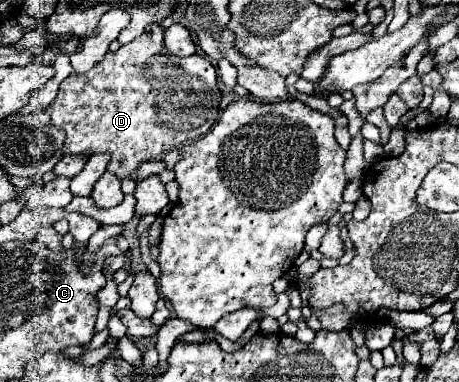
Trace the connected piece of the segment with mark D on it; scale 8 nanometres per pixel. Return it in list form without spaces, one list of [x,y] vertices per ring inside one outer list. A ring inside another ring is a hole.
[[[155,22],[153,26],[147,26],[145,32],[131,44],[119,46],[119,50],[105,54],[105,60],[93,66],[93,70],[85,74],[69,74],[61,82],[55,100],[45,108],[45,112],[51,116],[53,126],[59,126],[59,130],[65,132],[63,154],[89,156],[107,152],[111,156],[107,170],[121,180],[131,178],[137,182],[137,168],[143,162],[161,158],[185,142],[201,138],[201,134],[207,134],[215,126],[221,102],[215,66],[201,54],[191,58],[177,58],[169,54],[163,36],[165,28]]]

